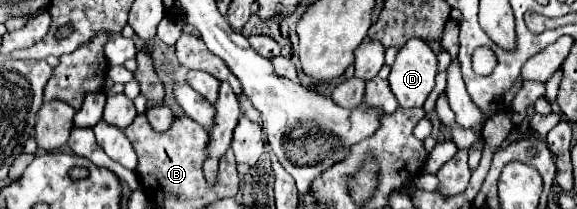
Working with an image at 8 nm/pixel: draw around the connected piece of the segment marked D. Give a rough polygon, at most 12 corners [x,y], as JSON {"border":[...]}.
{"border":[[421,39],[395,57],[389,85],[403,109],[423,107],[437,57]]}

